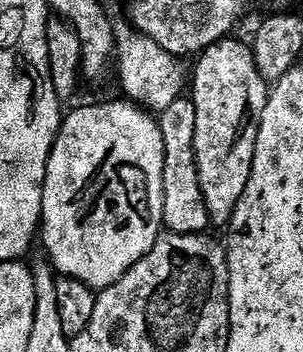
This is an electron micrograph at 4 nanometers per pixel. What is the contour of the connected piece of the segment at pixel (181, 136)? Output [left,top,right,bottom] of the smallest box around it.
[158,96,210,235]

